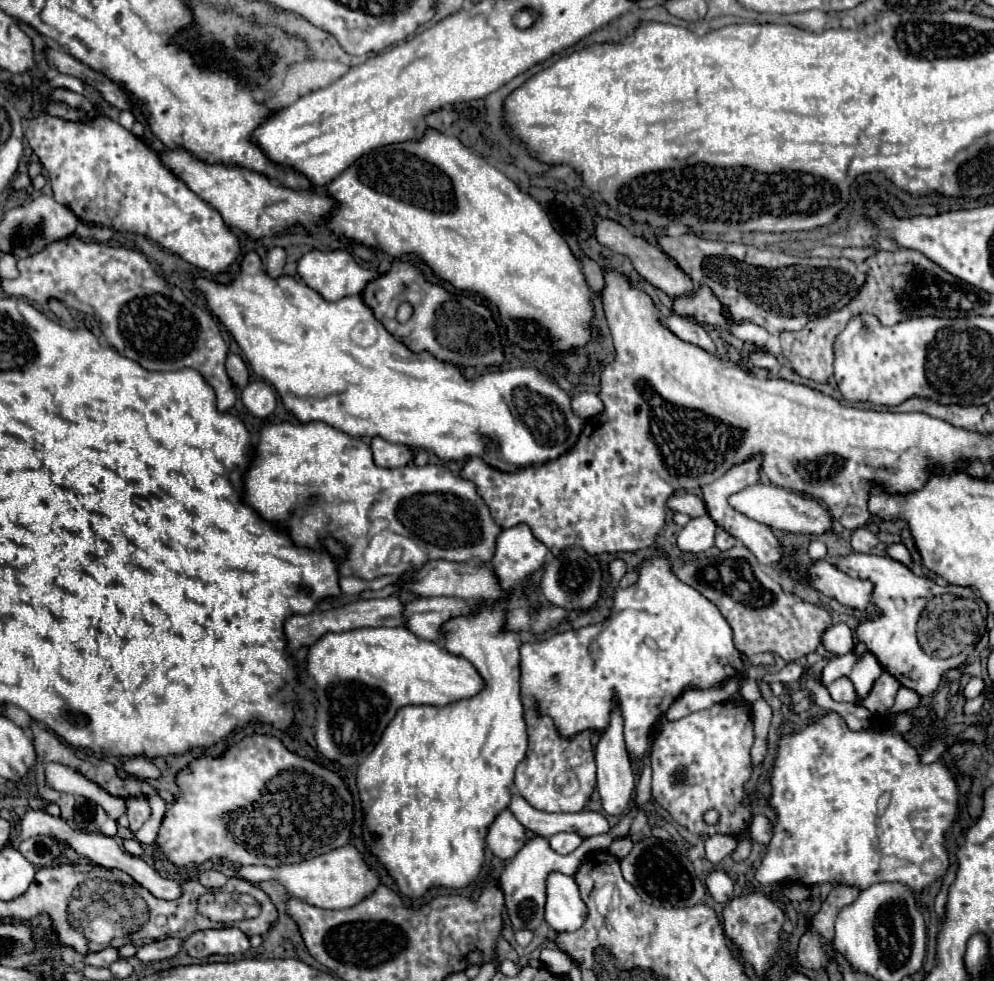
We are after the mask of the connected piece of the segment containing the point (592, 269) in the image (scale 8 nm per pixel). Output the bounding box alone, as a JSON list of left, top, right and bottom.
[581,257,603,291]

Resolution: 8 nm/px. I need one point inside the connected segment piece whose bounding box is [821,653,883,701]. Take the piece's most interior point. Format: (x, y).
(863, 670)

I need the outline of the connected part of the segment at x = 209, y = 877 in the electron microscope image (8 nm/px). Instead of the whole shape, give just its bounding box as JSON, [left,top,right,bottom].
[199,869,227,889]

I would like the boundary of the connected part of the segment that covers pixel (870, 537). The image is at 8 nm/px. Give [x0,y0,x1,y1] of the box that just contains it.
[851,527,879,553]

